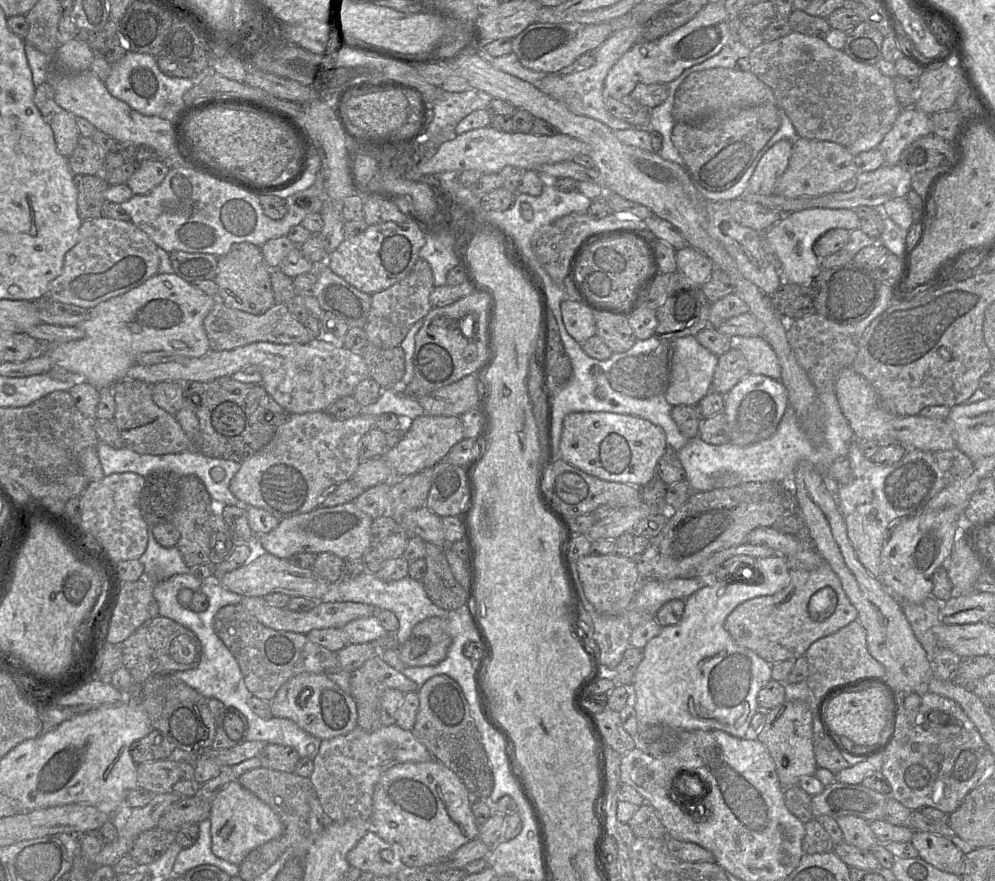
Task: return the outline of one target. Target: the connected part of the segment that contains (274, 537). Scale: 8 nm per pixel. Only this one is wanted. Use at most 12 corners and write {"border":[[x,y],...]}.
{"border":[[353,502],[280,520],[259,535],[282,559],[359,558],[372,521]]}

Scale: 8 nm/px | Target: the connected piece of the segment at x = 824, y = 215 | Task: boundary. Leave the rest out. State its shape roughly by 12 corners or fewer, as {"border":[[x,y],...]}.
{"border":[[853,209],[784,214],[762,237],[785,281],[809,285],[815,242],[860,227]]}

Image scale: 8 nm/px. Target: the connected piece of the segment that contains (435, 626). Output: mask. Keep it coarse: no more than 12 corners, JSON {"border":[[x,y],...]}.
{"border":[[447,622],[418,623],[398,647],[407,667],[435,666],[447,657]]}

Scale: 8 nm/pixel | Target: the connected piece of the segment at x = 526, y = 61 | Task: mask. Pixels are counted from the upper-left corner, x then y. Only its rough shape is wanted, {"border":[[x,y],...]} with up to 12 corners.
{"border":[[534,22],[512,39],[524,67],[554,73],[596,51],[609,22]]}

